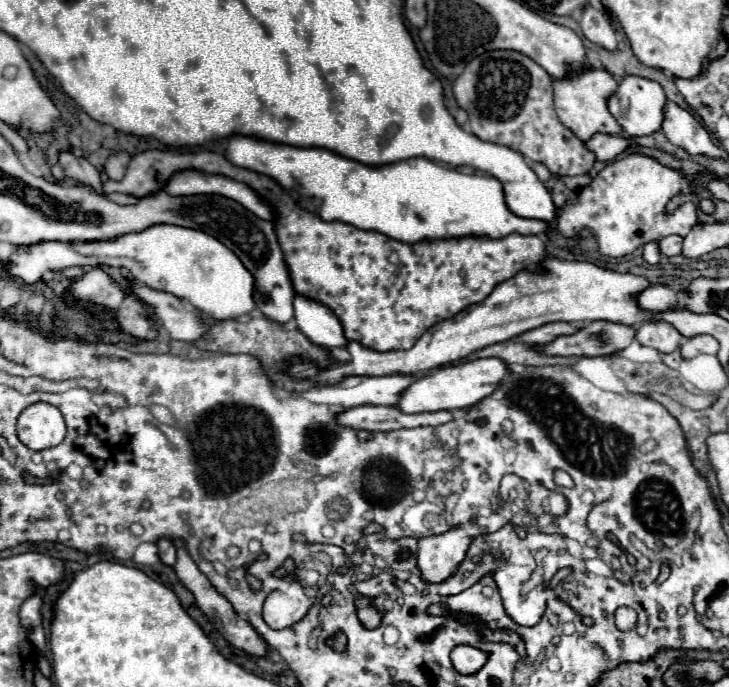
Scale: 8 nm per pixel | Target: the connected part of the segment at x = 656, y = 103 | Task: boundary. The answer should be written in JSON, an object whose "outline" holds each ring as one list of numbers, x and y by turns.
{"outline":[[632,75,624,77,624,81,618,85,616,95,612,95,612,99,608,99,610,113,622,125,624,133,628,133,632,137,644,137,644,135,652,135,652,133,660,131,660,127,664,123,664,105,666,105,666,95,656,81,648,81,648,79,632,77]]}

